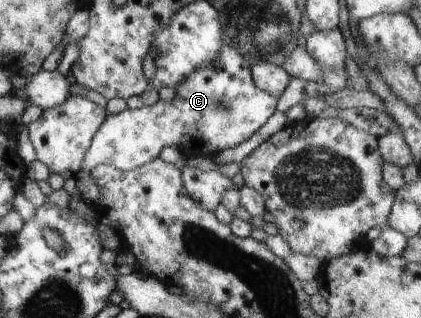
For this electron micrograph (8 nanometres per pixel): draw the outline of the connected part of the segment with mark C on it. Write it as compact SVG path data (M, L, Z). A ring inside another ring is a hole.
M223 45L215 60L196 68L179 85L174 86L175 97L171 102L159 99L153 105L144 105L138 109L127 108L120 113L108 114L93 135L81 169L90 172L96 166L111 165L122 171L133 170L159 157L165 146L178 148L185 155L214 158L222 150L239 146L249 140L273 116L278 101L277 97L255 84L249 61L234 46Z

